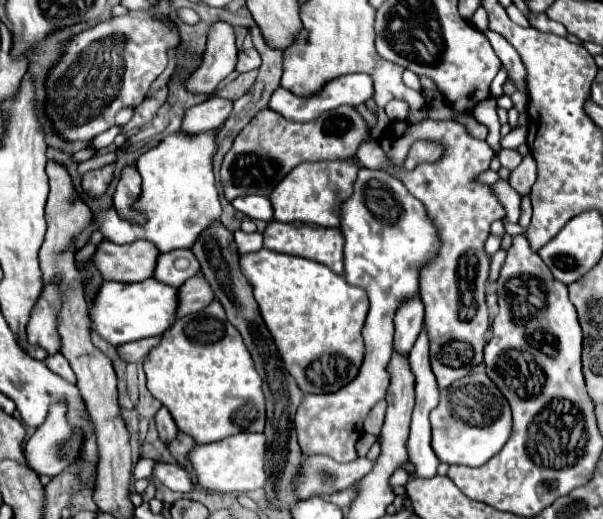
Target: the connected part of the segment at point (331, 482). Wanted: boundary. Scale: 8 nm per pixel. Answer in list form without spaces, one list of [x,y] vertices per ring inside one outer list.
[[[314,456],[302,458],[302,478],[298,482],[298,498],[308,500],[314,494],[330,494],[344,490],[346,486],[358,482],[374,468],[376,460],[358,458],[350,464],[338,464],[330,458]]]

